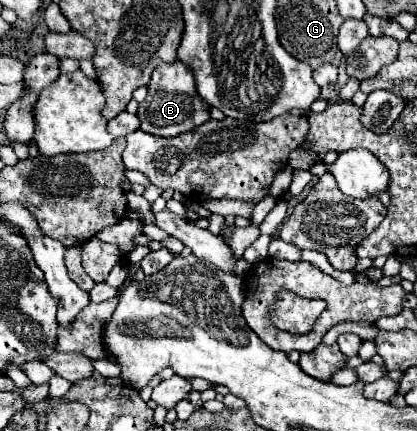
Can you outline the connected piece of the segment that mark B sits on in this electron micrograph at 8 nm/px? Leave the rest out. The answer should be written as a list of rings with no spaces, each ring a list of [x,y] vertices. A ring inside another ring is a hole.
[[[175,61],[171,65],[163,63],[163,65],[155,67],[147,89],[149,89],[149,93],[147,93],[145,101],[139,103],[137,117],[141,121],[141,131],[145,131],[149,135],[177,137],[211,119],[211,115],[209,115],[211,105],[207,105],[199,97],[197,89],[195,89],[195,77],[193,77],[191,69],[181,61]]]

